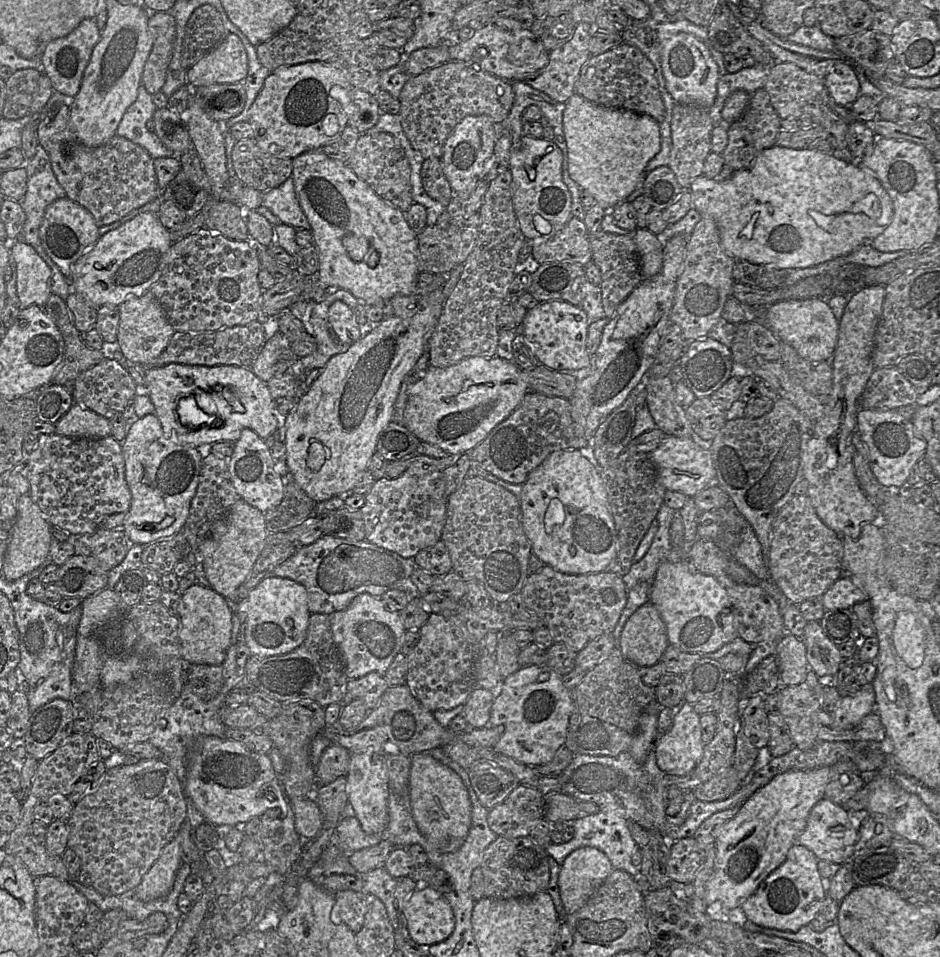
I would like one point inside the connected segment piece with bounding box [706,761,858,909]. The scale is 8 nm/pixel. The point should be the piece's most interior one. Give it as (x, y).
(758, 843)

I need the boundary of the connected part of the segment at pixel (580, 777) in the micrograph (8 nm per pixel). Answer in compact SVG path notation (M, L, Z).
M630 752L617 756L575 754L571 763L560 774L561 792L571 795L579 801L591 802L598 807L598 813L577 818L574 822L573 839L563 844L551 843L546 851L560 865L567 856L582 847L595 847L603 851L614 869L621 869L632 876L640 874L640 865L634 865L632 855L637 846L630 832L630 824L638 823L644 829L657 829L673 843L677 840L696 836L697 833L714 817L732 809L741 800L732 797L725 801L698 802L694 814L687 824L670 826L667 821L666 774L667 768L660 768L661 755L654 760L637 761Z

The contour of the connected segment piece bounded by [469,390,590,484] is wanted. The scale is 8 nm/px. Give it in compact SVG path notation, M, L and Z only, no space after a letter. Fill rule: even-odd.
M530 390L510 416L469 452L470 459L506 482L524 484L529 474L551 453L589 446L590 438L575 424L571 410L568 399Z

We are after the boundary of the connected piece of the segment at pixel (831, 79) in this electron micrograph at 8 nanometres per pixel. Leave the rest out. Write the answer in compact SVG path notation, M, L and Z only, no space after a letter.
M848 64L834 65L823 81L829 95L837 105L849 107L861 95L856 72Z

